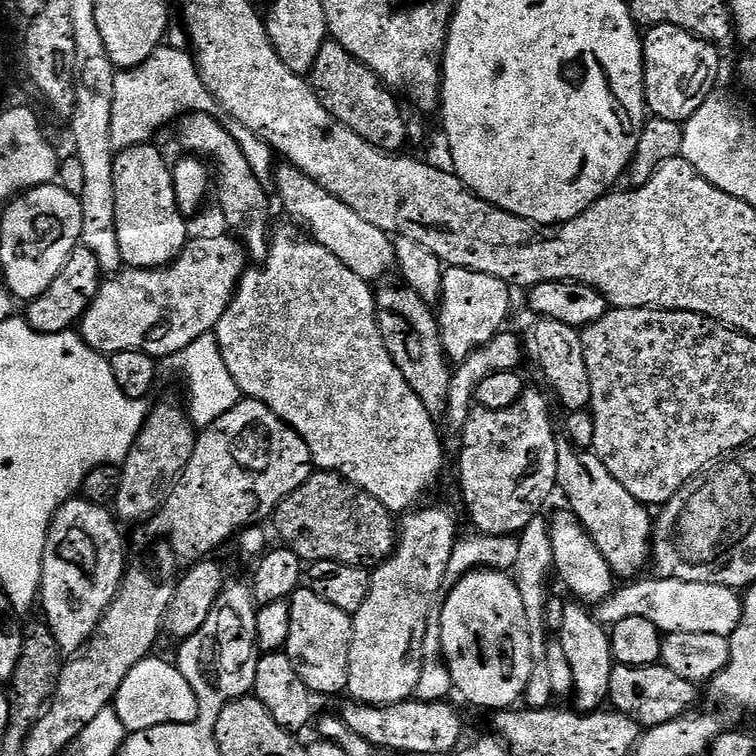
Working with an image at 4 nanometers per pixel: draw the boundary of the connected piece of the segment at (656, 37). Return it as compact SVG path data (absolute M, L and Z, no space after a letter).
M673 24L651 25L643 33L642 43L644 45L644 98L647 111L652 116L687 122L713 95L712 87L715 86L716 75L720 72L720 56L716 53L717 45L701 40L694 33Z

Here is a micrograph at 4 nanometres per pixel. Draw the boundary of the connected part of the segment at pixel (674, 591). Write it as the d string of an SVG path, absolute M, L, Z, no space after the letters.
M636 578L625 588L617 587L611 596L595 605L594 615L601 624L611 626L622 618L646 618L658 626L661 633L697 632L729 637L740 621L742 596L737 589L721 584L699 584L681 580Z

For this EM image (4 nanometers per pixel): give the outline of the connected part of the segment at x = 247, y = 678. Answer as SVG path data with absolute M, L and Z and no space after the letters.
M229 583L198 634L179 645L180 653L174 656L174 663L196 691L201 725L214 726L218 722L218 714L222 714L230 702L241 700L254 689L258 659L257 611L258 605L252 599L251 587L247 583Z

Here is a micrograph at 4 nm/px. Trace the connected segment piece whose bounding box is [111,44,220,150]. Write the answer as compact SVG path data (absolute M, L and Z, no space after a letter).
M167 44L136 68L117 73L111 118L111 142L115 149L133 148L149 143L154 132L177 118L192 113L215 115L219 104L200 76L193 55L186 50L172 49Z

